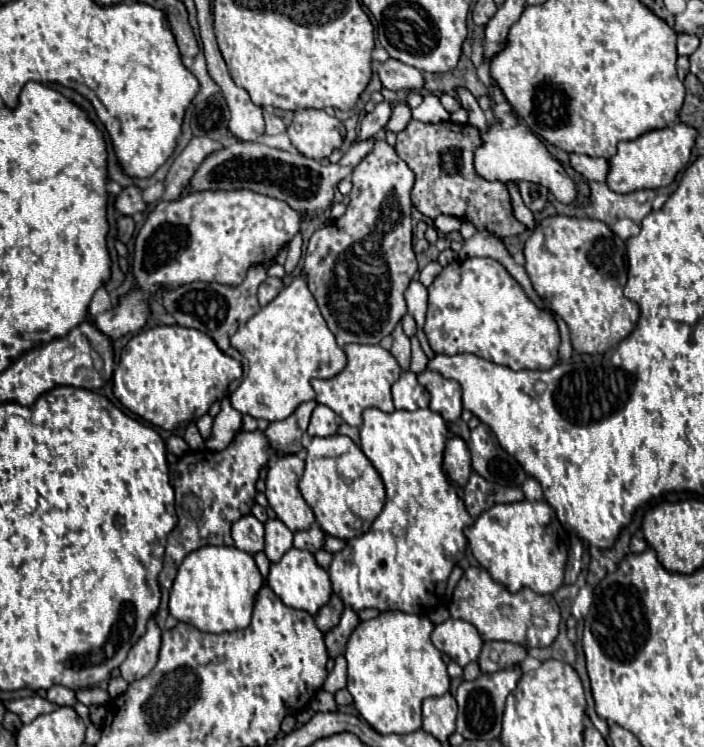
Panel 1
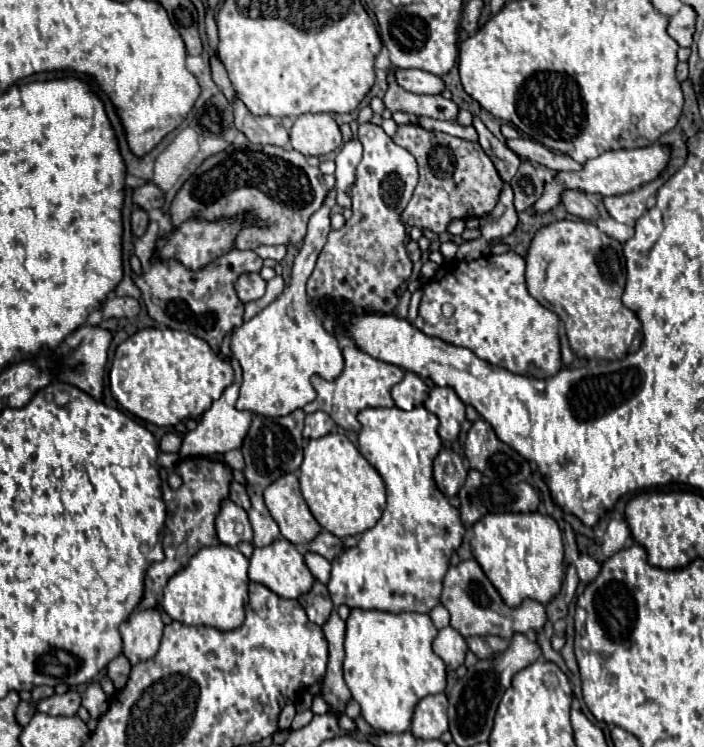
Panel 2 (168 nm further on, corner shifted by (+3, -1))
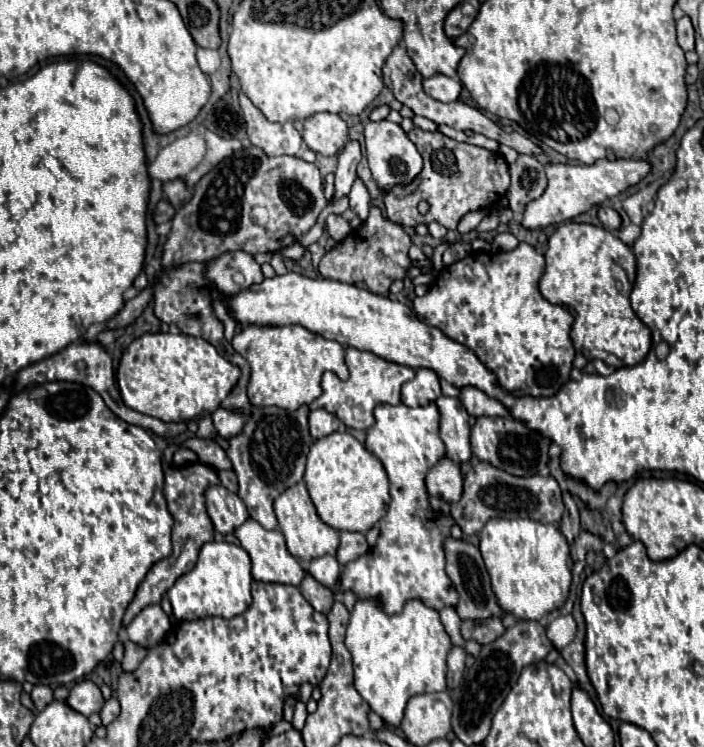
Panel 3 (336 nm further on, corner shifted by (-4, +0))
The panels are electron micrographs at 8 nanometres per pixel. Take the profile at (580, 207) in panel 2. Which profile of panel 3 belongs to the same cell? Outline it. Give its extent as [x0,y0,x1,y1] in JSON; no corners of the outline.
[598,207,622,231]

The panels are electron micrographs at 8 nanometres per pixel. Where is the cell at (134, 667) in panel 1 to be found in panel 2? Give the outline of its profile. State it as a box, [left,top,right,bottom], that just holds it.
[121,608,163,664]

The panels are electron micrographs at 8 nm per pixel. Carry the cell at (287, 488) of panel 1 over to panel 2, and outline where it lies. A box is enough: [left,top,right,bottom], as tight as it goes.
[263,474,321,548]

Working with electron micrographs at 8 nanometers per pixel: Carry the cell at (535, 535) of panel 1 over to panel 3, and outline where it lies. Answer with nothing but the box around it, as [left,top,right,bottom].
[480,519,572,621]

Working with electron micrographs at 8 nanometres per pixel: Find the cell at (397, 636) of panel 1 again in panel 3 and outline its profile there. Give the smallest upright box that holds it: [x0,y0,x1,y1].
[346,601,452,727]

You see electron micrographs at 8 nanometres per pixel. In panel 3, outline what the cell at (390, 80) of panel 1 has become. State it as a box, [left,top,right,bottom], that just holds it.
[422,75,462,101]

